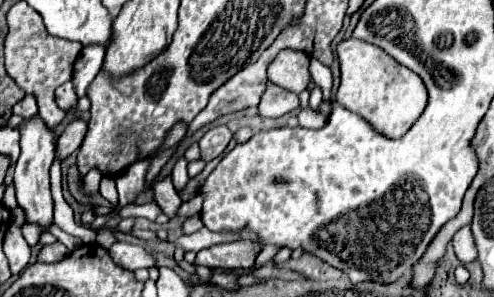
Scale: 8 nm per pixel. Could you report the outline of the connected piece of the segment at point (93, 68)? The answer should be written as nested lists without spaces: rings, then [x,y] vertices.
[[[90,45],[90,49],[86,49],[86,47],[82,49],[80,57],[76,59],[74,75],[72,75],[76,95],[86,95],[88,85],[92,83],[92,79],[102,69],[102,61],[104,61],[104,49],[102,47],[92,47]]]

